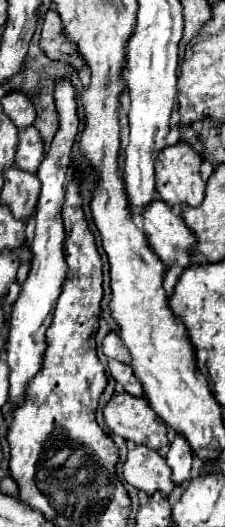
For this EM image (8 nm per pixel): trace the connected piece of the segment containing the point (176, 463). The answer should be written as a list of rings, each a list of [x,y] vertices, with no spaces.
[[[177,435],[167,453],[167,465],[173,471],[171,479],[175,485],[181,485],[191,477],[191,461],[193,461],[193,453],[189,443],[181,435]]]

